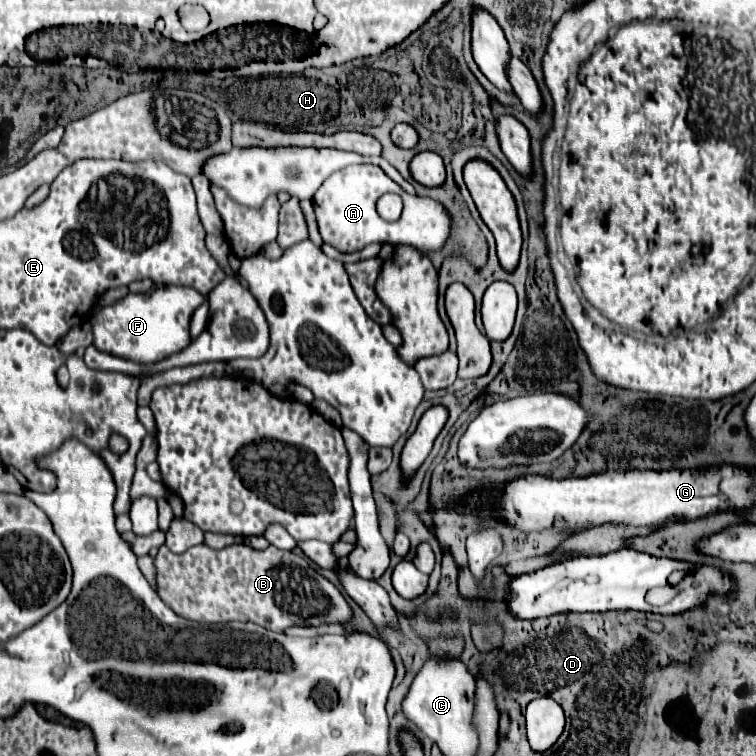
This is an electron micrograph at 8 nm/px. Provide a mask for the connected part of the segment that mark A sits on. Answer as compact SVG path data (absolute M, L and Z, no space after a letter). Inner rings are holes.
M372 164L346 166L334 172L314 194L312 206L322 240L340 252L358 252L366 244L376 244L376 242L404 244L420 250L438 250L442 248L450 232L450 218L442 208L442 204L430 198L406 194L394 180L390 180L384 174L380 166ZM386 192L396 192L404 200L404 212L396 222L386 222L376 212L376 200Z

